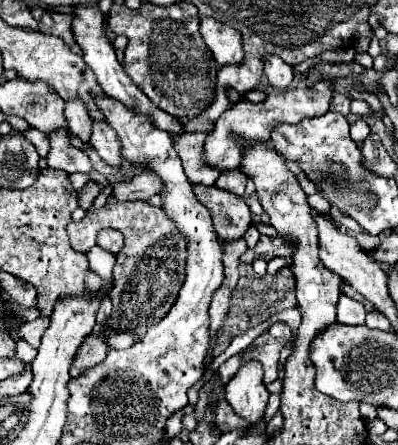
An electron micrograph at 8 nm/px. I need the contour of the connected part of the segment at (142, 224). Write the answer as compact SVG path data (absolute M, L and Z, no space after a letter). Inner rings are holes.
M110 195L102 209L86 211L86 217L82 221L68 225L70 247L74 251L86 253L94 247L98 231L108 227L124 235L124 247L120 253L116 253L114 289L110 291L112 315L102 335L90 333L78 347L72 361L78 371L86 371L104 361L108 353L104 339L108 335L146 329L148 325L162 321L162 317L170 311L170 305L174 305L178 289L182 289L182 277L186 277L186 237L178 233L176 225L170 225L170 217L166 217L162 209L150 205L148 201L118 201L114 195Z

